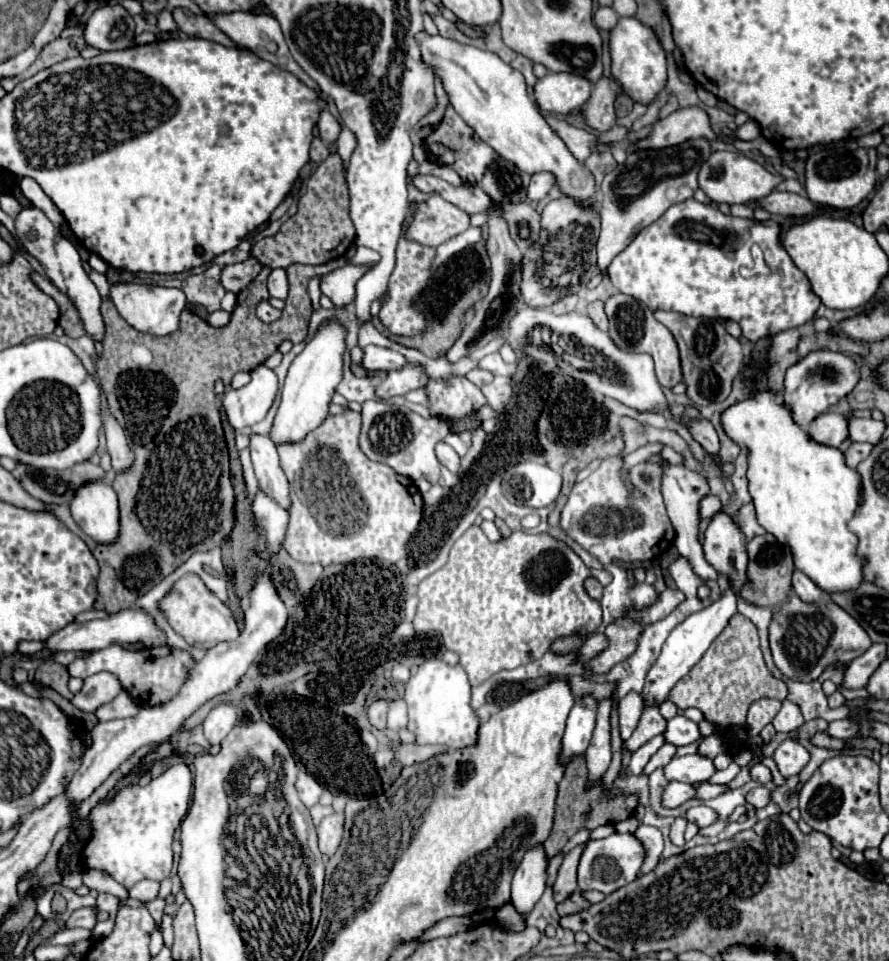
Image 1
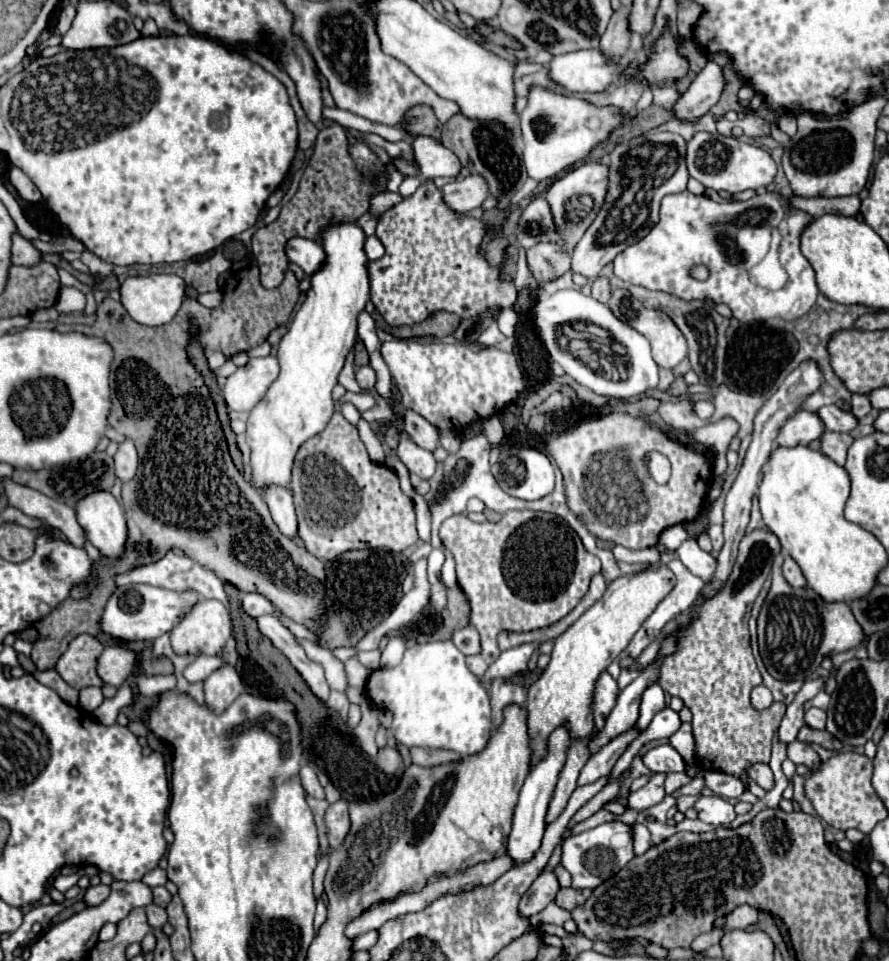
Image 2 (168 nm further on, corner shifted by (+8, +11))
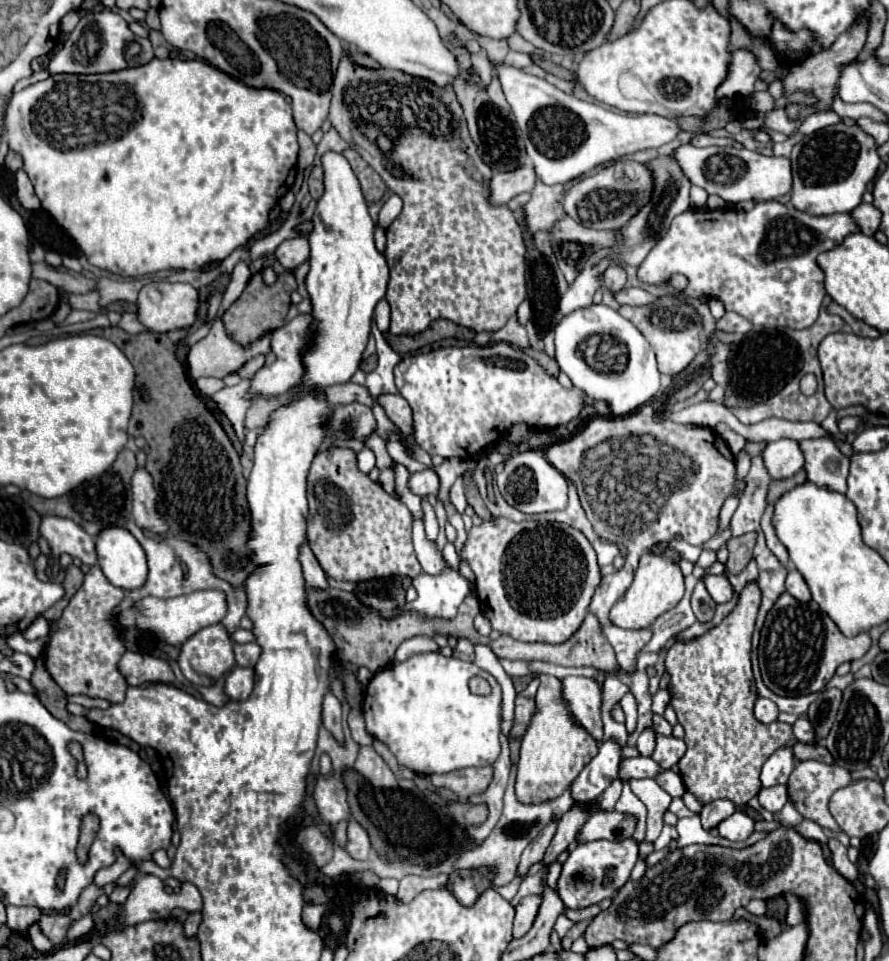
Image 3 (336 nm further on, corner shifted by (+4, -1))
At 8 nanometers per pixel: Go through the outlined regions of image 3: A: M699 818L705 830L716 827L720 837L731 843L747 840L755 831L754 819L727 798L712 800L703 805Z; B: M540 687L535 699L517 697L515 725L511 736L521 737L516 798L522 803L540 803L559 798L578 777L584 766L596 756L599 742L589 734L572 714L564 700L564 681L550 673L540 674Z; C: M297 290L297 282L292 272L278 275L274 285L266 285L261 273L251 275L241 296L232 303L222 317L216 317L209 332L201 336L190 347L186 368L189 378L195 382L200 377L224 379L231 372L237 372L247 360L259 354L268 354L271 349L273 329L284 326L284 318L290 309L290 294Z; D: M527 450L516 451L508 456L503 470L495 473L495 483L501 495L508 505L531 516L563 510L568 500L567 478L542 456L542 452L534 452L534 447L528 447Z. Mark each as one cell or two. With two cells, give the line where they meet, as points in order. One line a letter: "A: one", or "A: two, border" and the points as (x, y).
A: two, border (738, 808), (726, 817), (714, 826)
B: two, border (535, 699), (532, 713), (522, 737)
C: two, border (222, 317), (224, 331), (240, 346), (247, 347), (265, 333), (270, 333)
D: one

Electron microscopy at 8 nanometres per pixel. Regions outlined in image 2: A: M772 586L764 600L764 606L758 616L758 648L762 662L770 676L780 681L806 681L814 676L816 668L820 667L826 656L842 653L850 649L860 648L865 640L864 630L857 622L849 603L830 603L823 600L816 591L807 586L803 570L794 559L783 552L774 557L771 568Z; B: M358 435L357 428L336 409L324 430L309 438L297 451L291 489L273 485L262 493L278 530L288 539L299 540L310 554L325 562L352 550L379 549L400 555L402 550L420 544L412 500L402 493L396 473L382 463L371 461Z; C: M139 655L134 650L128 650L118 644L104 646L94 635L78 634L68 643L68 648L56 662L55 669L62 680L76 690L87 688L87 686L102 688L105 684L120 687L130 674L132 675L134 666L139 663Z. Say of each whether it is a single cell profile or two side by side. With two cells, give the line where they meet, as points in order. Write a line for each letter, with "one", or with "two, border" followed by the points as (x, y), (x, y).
A: two, border (784, 554), (782, 556), (781, 574), (785, 580), (793, 587), (806, 586)
B: two, border (290, 489), (297, 521), (298, 539)
C: two, border (105, 646), (97, 659), (96, 667), (97, 673), (105, 683)

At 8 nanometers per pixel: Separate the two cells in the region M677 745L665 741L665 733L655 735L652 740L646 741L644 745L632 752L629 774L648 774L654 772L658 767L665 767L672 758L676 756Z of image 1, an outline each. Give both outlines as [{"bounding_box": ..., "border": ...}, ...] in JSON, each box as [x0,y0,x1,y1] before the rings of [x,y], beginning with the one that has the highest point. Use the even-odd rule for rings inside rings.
[{"bounding_box":[628,733,667,773],"border":[[[660,733],[660,735],[652,737],[652,740],[646,741],[644,745],[636,749],[636,752],[632,752],[628,773],[643,773],[643,769],[646,767],[648,761],[650,761],[650,758],[652,758],[652,755],[654,755],[664,743],[667,743],[667,741],[665,741],[665,733]]]},{"bounding_box":[643,743,678,776],"border":[[[664,743],[664,745],[652,755],[652,758],[650,758],[650,761],[648,761],[646,767],[644,767],[643,773],[650,776],[650,773],[654,772],[658,767],[668,765],[668,762],[672,761],[672,758],[676,756],[676,749],[678,749],[677,745]]]}]

